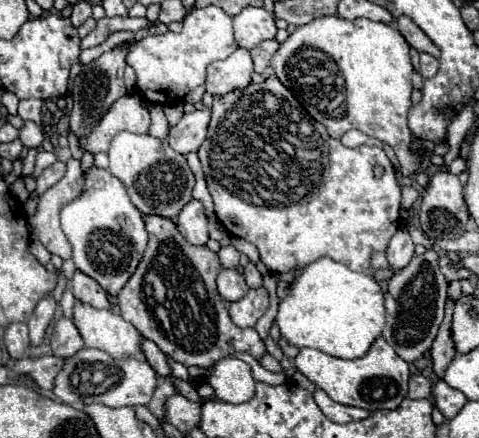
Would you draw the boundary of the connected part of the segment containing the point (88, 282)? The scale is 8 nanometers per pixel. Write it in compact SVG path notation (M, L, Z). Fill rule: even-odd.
M76 270L74 278L70 280L70 290L72 290L74 298L82 304L90 304L94 308L114 310L114 306L108 302L108 294L100 288L100 284L80 270Z

